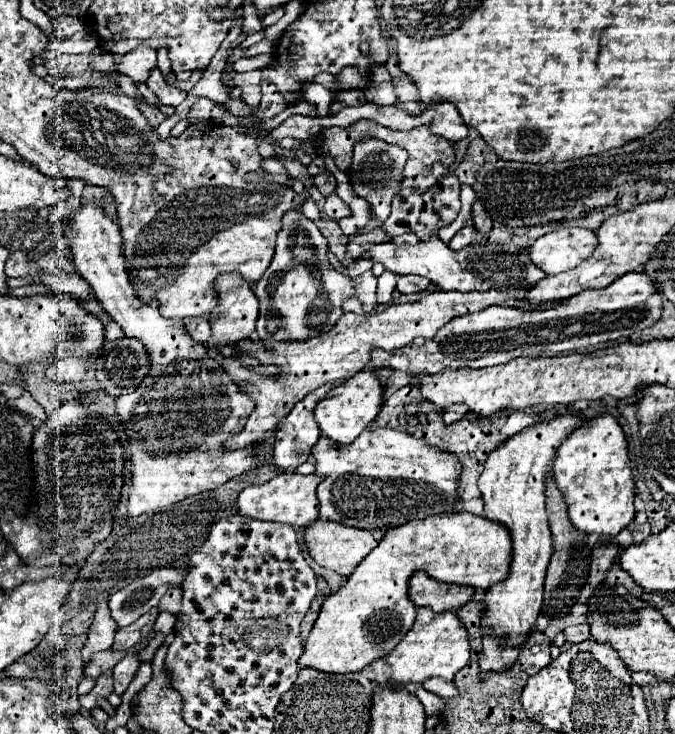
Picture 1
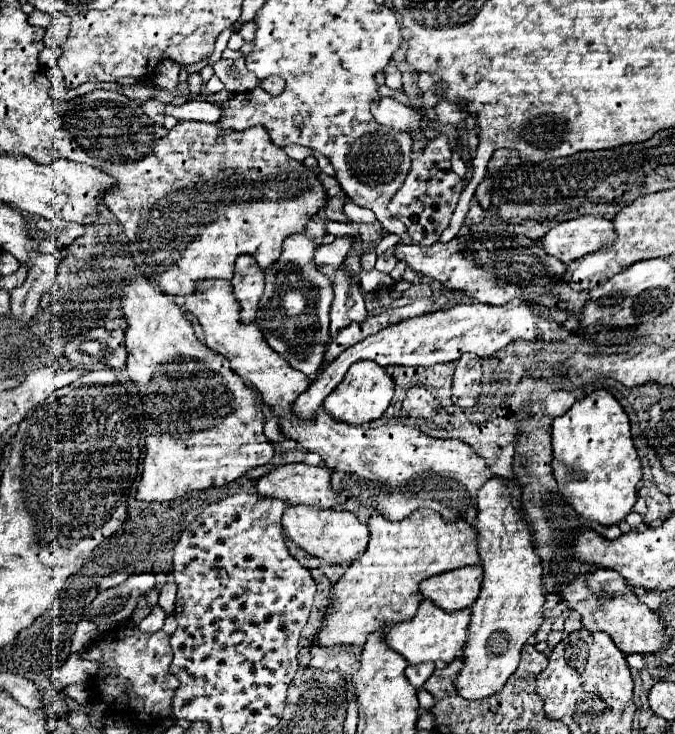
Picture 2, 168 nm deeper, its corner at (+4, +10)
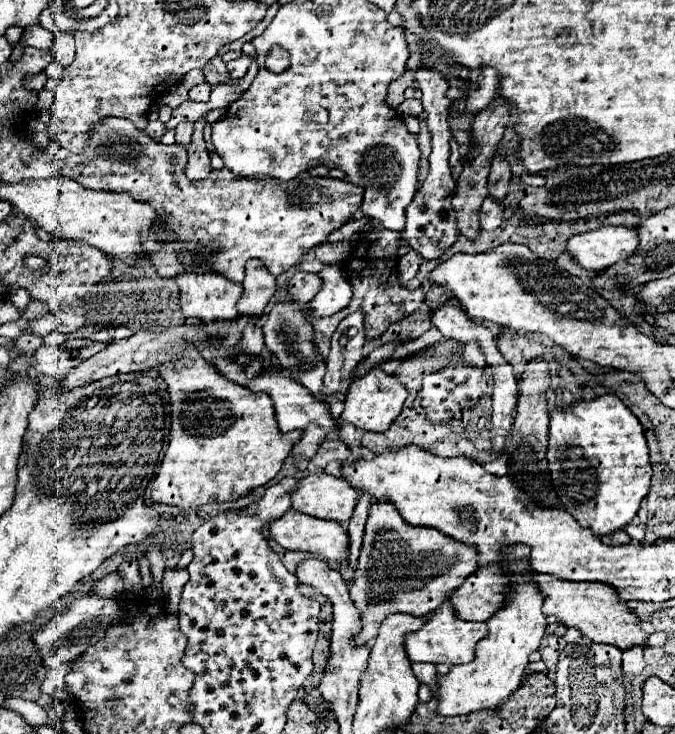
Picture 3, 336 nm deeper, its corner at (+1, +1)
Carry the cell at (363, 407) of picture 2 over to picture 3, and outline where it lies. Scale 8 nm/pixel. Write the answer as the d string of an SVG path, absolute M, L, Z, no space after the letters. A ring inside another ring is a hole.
M373 368L365 376L351 382L349 392L345 396L345 408L343 408L341 420L353 424L359 430L385 432L391 426L391 422L399 416L405 398L407 398L407 388L395 376L389 376L383 370Z

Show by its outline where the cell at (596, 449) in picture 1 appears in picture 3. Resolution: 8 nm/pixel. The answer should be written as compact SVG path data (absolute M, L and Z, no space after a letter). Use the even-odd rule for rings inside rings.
M605 394L589 402L579 402L567 410L553 410L549 422L549 450L547 450L549 470L553 478L555 492L563 502L565 510L585 528L591 528L595 536L611 534L627 526L637 510L641 500L649 494L651 482L651 462L647 452L647 442L643 436L643 426L635 414L615 396Z

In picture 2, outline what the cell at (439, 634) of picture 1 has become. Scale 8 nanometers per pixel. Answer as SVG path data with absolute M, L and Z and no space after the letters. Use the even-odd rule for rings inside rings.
M424 599L418 607L418 613L410 621L392 625L388 629L386 643L394 651L398 651L408 663L426 663L426 661L438 661L438 659L452 663L462 651L462 647L466 645L466 631L470 625L470 617L472 617L470 609L448 613L438 605L434 605L432 601Z

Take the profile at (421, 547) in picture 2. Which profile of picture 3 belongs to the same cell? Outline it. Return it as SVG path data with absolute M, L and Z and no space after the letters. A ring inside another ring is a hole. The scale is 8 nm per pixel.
M375 502L369 508L369 518L365 526L365 538L361 546L359 564L355 570L355 580L351 582L351 600L361 612L363 628L359 630L357 638L353 638L357 644L369 644L377 638L379 624L383 618L387 618L393 612L405 612L411 616L427 616L431 614L439 604L443 604L449 594L463 584L463 580L477 570L477 548L469 544L461 544L453 538L447 538L437 528L423 528L423 526L409 526L397 508L393 508L389 502Z

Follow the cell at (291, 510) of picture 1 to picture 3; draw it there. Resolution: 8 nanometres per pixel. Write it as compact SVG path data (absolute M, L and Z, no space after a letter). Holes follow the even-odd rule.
M325 472L299 478L295 490L291 490L293 510L341 524L351 518L357 496L359 494L343 478L335 478Z

